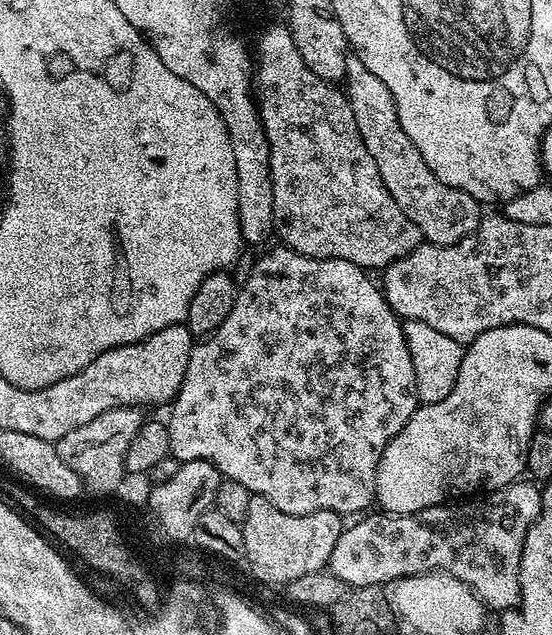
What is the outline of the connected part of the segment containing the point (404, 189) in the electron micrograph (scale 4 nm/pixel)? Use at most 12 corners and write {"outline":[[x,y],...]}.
{"outline":[[353,54],[345,91],[365,150],[428,244],[474,236],[480,201],[441,182],[389,86]]}

